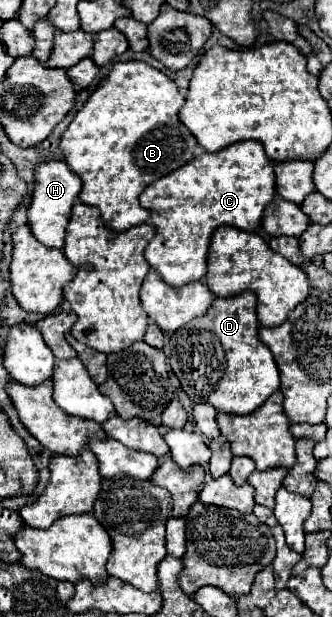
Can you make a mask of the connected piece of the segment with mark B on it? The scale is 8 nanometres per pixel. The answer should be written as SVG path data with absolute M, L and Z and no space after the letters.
M137 60L115 62L109 76L67 126L61 150L83 180L79 200L97 206L107 226L123 232L145 224L151 212L139 204L141 192L151 182L189 164L199 152L195 136L177 116L183 104L185 98L177 84L157 68Z

